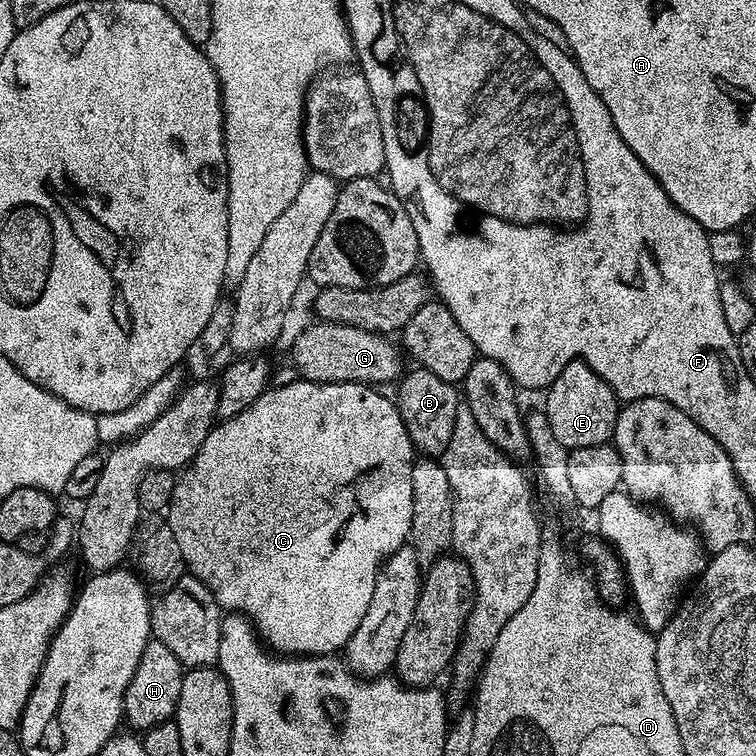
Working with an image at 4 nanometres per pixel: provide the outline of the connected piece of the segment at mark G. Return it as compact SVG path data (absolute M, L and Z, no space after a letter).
M315 322L304 328L292 344L292 360L301 377L319 384L367 384L384 386L399 381L405 371L401 349L391 344L387 335L358 330L345 324Z

